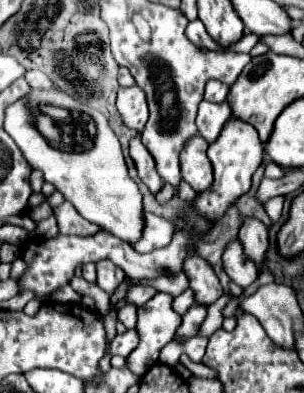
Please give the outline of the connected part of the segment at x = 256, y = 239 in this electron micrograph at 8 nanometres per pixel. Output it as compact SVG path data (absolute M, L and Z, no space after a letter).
M251 216L251 218L247 218L247 220L241 224L239 240L241 240L247 256L255 260L257 268L261 268L263 256L265 256L265 250L267 250L267 244L269 244L267 226L265 226L261 220L257 220L257 218Z

